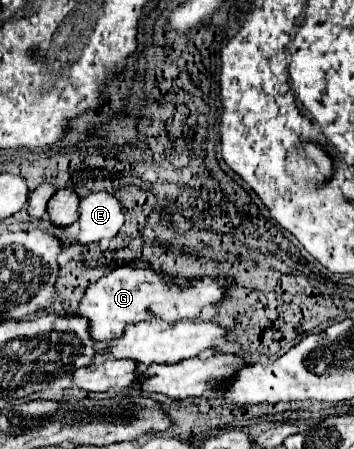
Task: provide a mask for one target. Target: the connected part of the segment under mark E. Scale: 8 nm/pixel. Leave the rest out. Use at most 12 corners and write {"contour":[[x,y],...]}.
{"contour":[[110,192],[80,204],[78,242],[112,238],[124,206]]}

